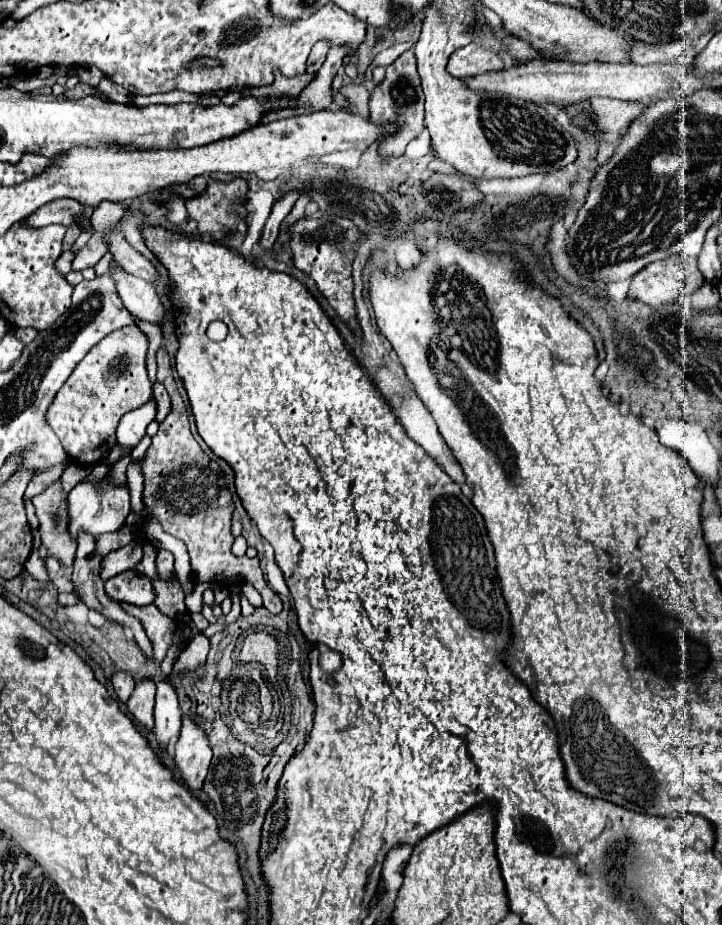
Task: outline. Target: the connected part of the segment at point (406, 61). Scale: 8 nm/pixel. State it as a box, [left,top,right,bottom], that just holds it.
[370,49,424,155]

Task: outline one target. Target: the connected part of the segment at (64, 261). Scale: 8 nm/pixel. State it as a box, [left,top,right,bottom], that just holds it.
[56,250,77,275]

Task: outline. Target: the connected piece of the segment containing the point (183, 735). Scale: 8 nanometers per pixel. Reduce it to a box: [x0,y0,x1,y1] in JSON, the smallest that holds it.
[176,715,212,789]

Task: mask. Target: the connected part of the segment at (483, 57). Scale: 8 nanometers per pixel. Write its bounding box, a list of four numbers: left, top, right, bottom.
[448,43,504,79]

